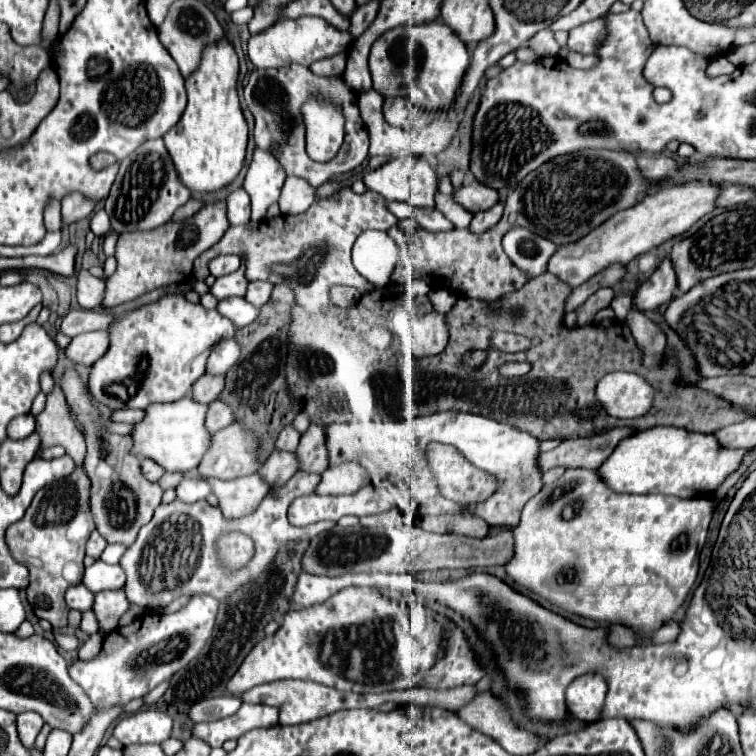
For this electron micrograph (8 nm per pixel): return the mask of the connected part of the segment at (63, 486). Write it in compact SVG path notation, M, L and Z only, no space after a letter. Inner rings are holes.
M75 468L65 480L57 480L41 488L25 516L11 524L5 532L5 542L11 556L29 568L27 600L37 618L51 622L55 630L67 626L67 604L65 590L79 584L83 578L83 556L85 540L95 530L93 516L89 512L89 478L83 468Z

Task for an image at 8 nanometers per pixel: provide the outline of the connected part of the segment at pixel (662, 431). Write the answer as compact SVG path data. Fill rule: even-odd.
M655 426L649 430L637 430L635 434L623 438L597 472L599 478L615 492L693 498L713 492L733 470L737 470L745 452L747 450L721 448L711 434Z

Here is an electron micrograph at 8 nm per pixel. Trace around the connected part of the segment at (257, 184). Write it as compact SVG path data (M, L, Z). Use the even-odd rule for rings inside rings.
M255 148L253 160L249 164L249 170L243 182L243 188L251 196L253 222L261 222L267 214L267 208L279 200L283 182L285 182L285 172L279 160L271 152Z

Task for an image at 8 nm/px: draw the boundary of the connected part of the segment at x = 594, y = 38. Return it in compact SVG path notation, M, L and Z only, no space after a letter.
M597 18L593 22L581 24L569 32L569 50L575 50L579 54L593 54L599 46L599 40L603 40L603 18Z

